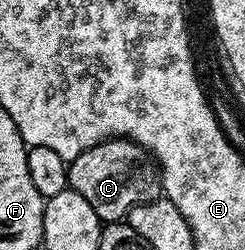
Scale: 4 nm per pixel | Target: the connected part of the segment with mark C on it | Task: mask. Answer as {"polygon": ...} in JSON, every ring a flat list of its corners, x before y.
{"polygon":[[105,140,69,161,68,187,85,198,103,222,125,221,132,206,146,204,163,195,160,169,153,156,134,140]]}

